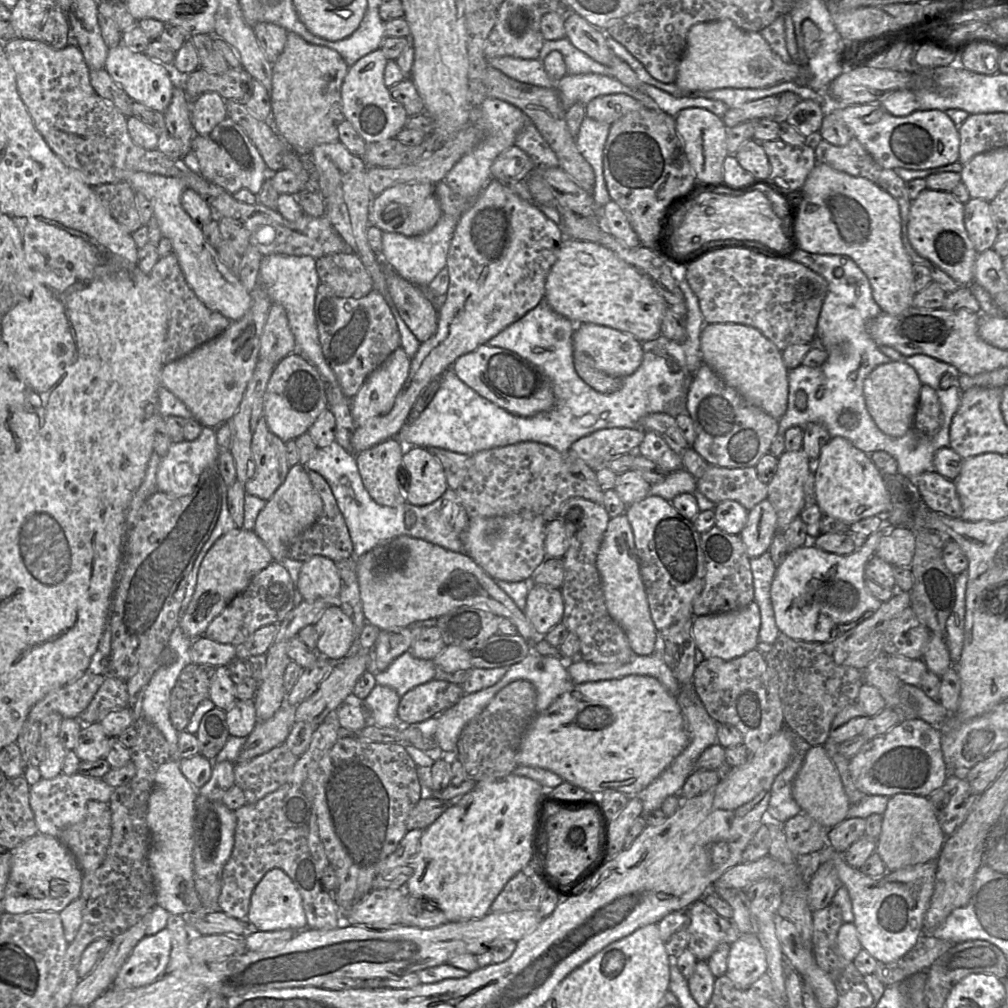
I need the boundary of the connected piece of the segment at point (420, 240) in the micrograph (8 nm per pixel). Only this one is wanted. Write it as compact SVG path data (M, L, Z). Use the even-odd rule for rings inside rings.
M442 213L431 230L416 236L383 231L381 258L388 267L407 281L416 286L428 286L446 266L447 253L460 217Z

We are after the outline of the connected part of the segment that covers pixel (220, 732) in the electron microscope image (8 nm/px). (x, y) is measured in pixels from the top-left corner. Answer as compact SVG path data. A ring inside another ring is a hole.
M218 707L208 711L203 716L195 735L199 742L200 754L207 759L213 760L230 736L226 711Z

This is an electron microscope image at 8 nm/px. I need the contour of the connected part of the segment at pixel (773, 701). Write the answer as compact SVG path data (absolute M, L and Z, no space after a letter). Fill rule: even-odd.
M757 649L731 659L704 659L696 665L693 686L708 714L718 723L737 728L749 754L754 754L784 727L778 682Z

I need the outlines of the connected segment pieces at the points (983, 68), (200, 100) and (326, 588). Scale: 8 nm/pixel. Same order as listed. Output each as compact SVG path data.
M975 43L967 47L959 56L957 63L969 71L993 75L999 71L1000 52L993 46Z
M205 92L191 102L190 117L195 135L207 135L228 117L226 102L216 92Z
M313 556L303 562L298 589L305 601L324 599L337 602L342 581L336 563L324 556Z

